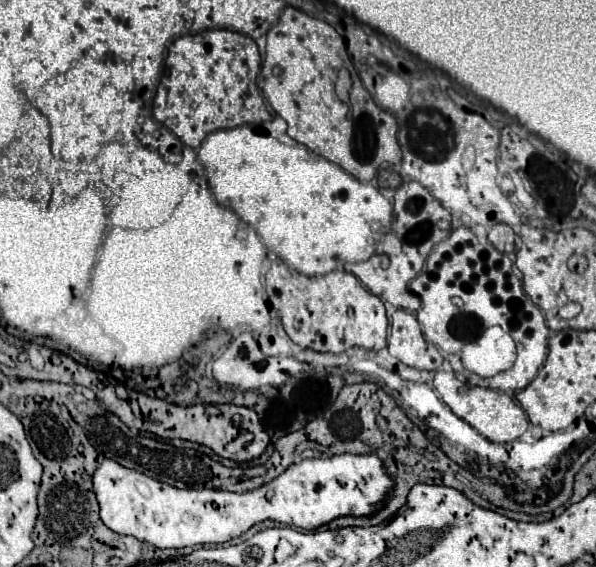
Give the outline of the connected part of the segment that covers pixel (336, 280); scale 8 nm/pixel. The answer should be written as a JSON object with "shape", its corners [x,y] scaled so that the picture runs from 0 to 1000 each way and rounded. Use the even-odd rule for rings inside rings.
{"shape":[[[463,457],[446,485],[446,510],[456,541],[470,552],[483,594],[503,612],[520,612],[527,619],[564,619],[564,612],[614,612],[638,619],[648,612],[651,559],[641,527],[617,517],[607,499],[581,478],[513,489]]]}

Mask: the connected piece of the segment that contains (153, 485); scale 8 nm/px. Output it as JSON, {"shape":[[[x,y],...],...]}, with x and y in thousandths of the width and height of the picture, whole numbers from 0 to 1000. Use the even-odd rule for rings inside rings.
{"shape":[[[584,799],[550,810],[507,810],[453,852],[413,869],[295,862],[242,834],[211,827],[188,810],[174,810],[158,831],[158,866],[174,926],[201,944],[225,944],[268,968],[379,958],[443,915],[503,933],[530,933],[570,908],[621,908],[644,891],[654,859],[658,845],[631,802]]]}

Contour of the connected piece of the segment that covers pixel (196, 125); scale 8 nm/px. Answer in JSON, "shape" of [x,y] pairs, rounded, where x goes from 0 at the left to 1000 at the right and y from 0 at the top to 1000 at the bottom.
{"shape":[[[349,51],[299,65],[282,83],[275,129],[258,171],[258,206],[326,263],[356,231],[453,213],[456,203],[430,150],[436,108],[430,72],[386,51]]]}

